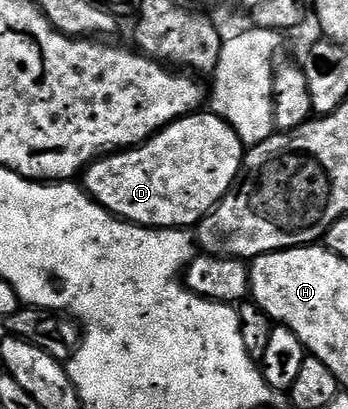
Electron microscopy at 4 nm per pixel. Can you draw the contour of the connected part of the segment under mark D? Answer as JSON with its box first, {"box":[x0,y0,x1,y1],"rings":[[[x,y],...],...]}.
{"box":[81,112,245,230],"rings":[[[196,112],[171,122],[140,146],[96,158],[81,178],[87,193],[125,222],[136,222],[139,226],[158,226],[160,230],[198,227],[204,216],[211,213],[225,195],[232,193],[245,157],[244,144],[234,127],[213,112],[203,113]]]}

